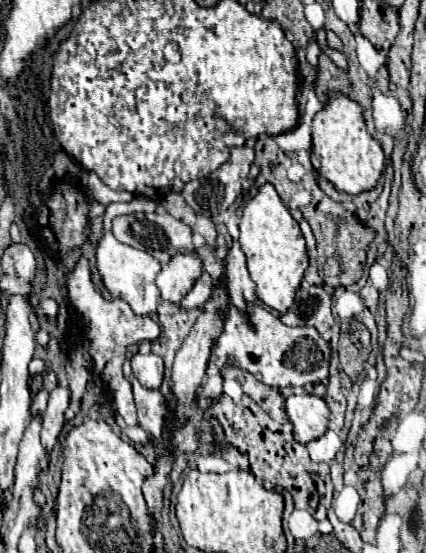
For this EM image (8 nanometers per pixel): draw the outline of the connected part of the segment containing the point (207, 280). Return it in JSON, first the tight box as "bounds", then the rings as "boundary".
{"bounds":[180,272,214,310],"boundary":[[[202,272],[202,276],[196,280],[194,288],[180,302],[180,308],[184,308],[184,310],[202,308],[208,302],[208,298],[212,296],[212,292],[214,292],[214,280],[206,272]]]}

